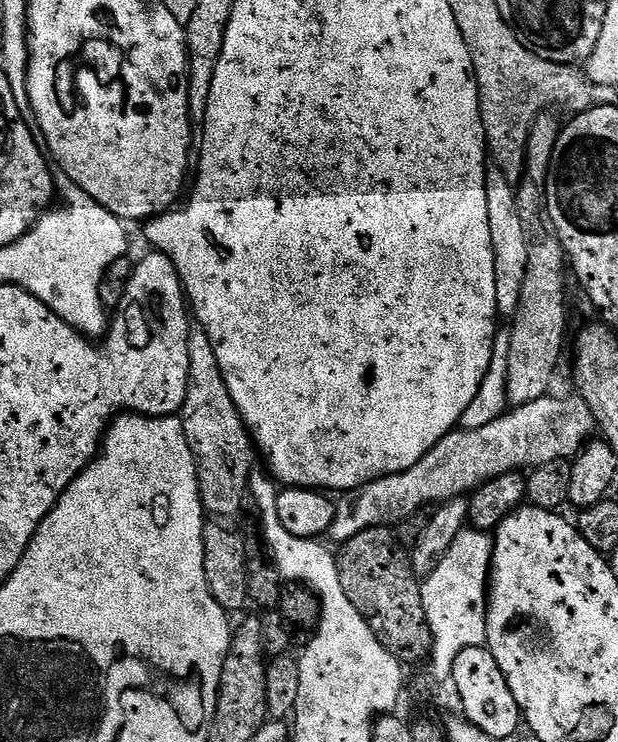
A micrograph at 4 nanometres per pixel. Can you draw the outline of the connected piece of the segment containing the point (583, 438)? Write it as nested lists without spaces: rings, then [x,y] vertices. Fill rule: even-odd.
[[[549,394],[525,404],[517,404],[511,410],[505,411],[504,415],[498,419],[487,423],[486,426],[480,426],[477,429],[453,430],[447,436],[442,437],[423,458],[414,462],[410,470],[383,476],[364,485],[363,488],[356,489],[355,492],[343,493],[336,500],[334,522],[330,522],[327,539],[333,545],[343,546],[346,542],[350,542],[350,538],[354,538],[354,534],[362,534],[362,530],[399,526],[415,512],[427,509],[429,507],[427,504],[439,506],[447,500],[467,497],[486,482],[502,474],[524,472],[555,460],[571,461],[576,453],[593,439],[598,427],[594,414],[590,414],[590,406],[586,406],[586,402],[581,400],[579,395],[571,394],[572,396],[566,397],[565,400],[556,395]]]

